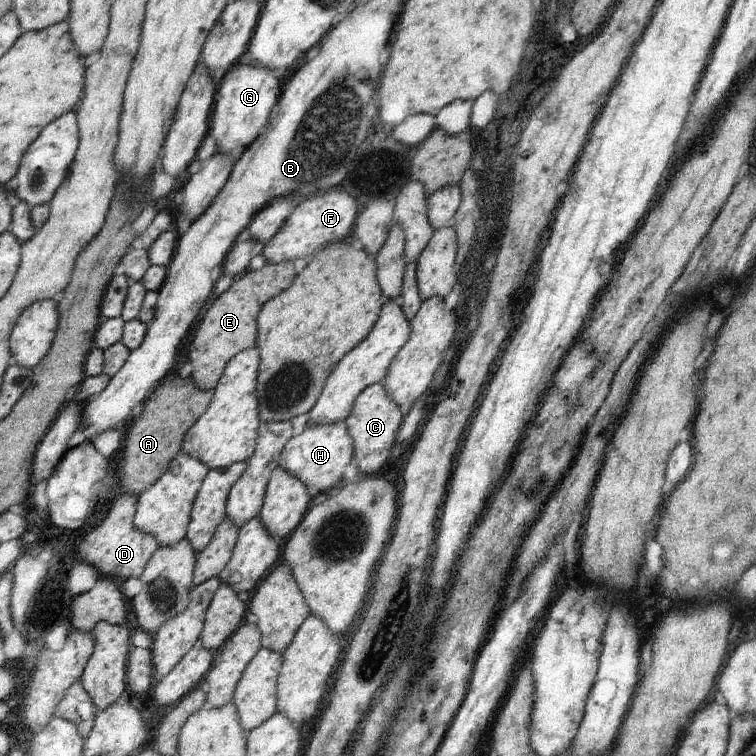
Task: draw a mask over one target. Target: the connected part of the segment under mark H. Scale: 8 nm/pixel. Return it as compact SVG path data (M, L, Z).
M346 421L330 425L309 425L287 443L281 455L280 466L292 472L293 476L307 486L317 488L323 496L329 489L341 484L343 470L351 464L355 451Z

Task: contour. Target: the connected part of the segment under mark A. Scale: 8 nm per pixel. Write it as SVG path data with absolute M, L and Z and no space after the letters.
M169 376L167 384L156 386L145 400L141 415L131 420L126 432L125 455L117 470L123 492L139 497L169 470L182 451L188 430L208 411L214 396L214 390L200 389L192 377Z

